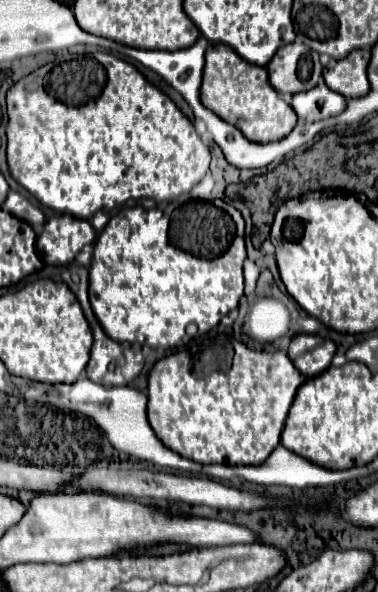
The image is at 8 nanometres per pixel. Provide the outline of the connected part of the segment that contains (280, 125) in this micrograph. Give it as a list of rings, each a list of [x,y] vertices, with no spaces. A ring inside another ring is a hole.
[[[210,44],[206,48],[206,64],[200,86],[200,102],[218,114],[222,120],[234,124],[252,142],[276,142],[288,136],[296,126],[296,112],[286,104],[278,92],[268,84],[266,68],[248,64],[226,44]]]

